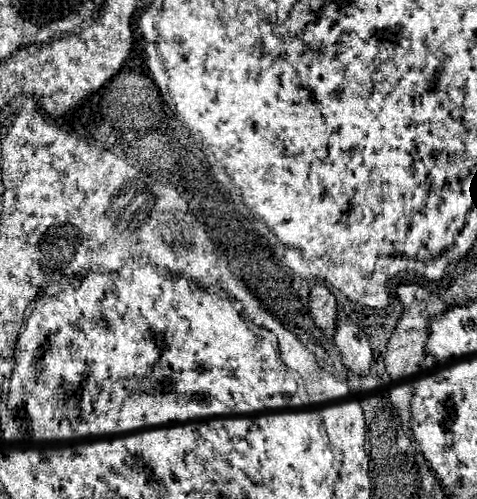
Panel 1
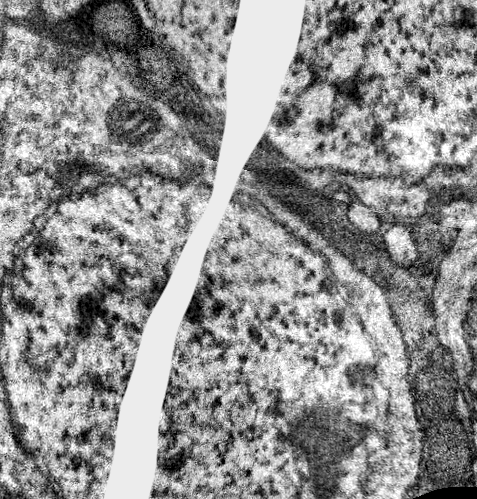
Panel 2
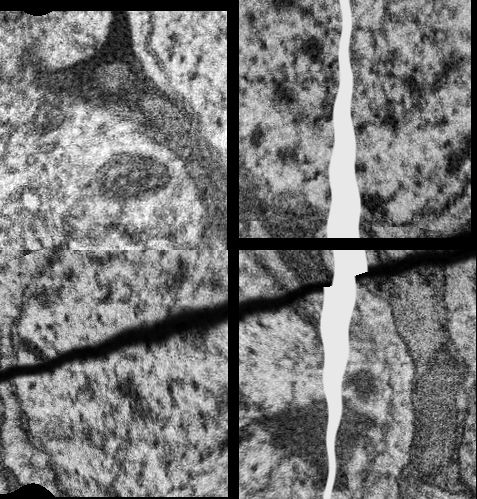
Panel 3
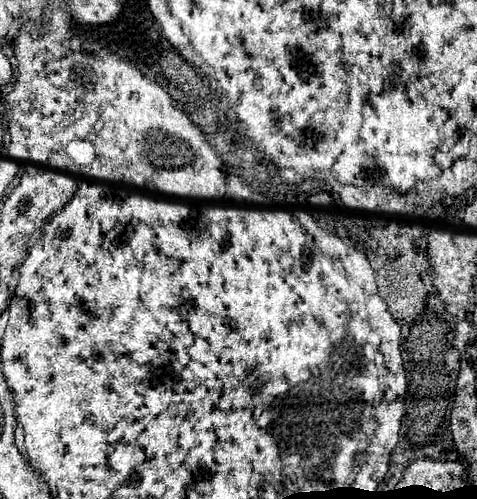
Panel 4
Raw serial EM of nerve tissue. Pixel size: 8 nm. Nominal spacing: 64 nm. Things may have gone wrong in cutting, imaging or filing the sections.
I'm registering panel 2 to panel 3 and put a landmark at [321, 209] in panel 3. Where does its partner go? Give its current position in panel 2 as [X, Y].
[365, 173]

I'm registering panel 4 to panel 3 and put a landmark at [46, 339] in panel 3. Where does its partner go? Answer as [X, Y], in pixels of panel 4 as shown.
[42, 290]

